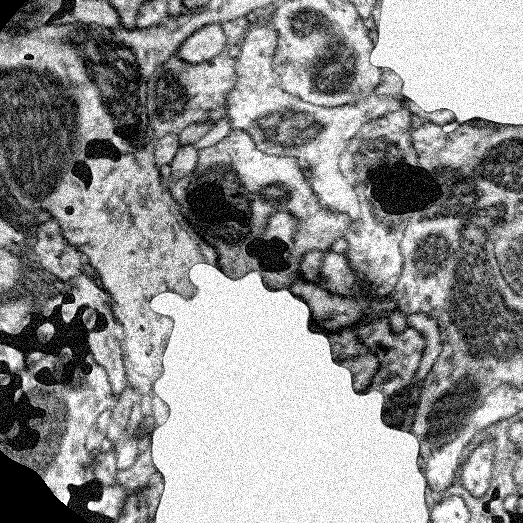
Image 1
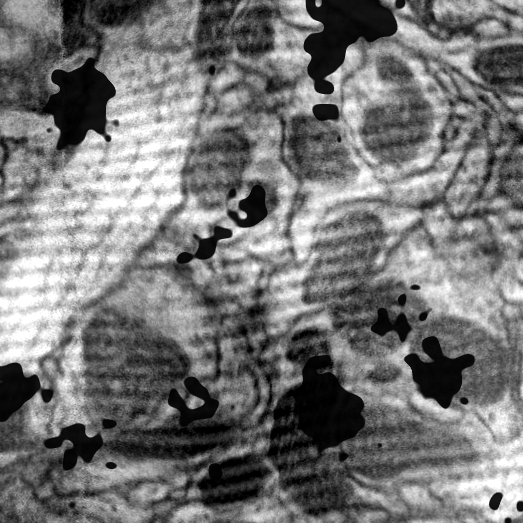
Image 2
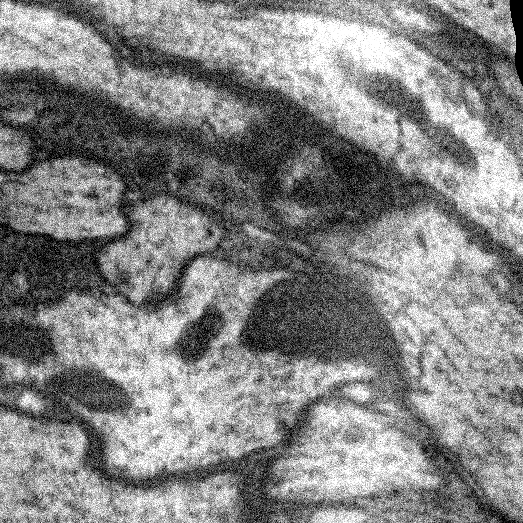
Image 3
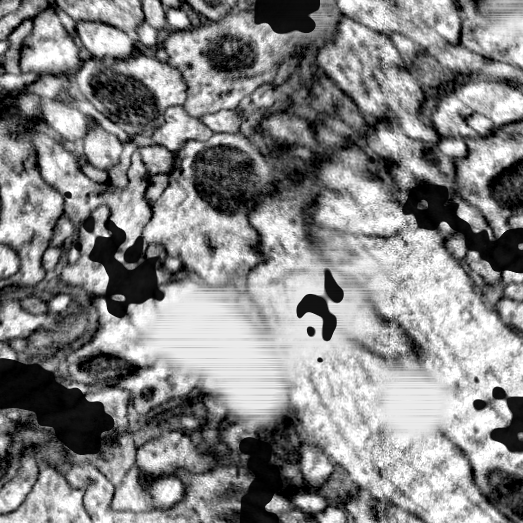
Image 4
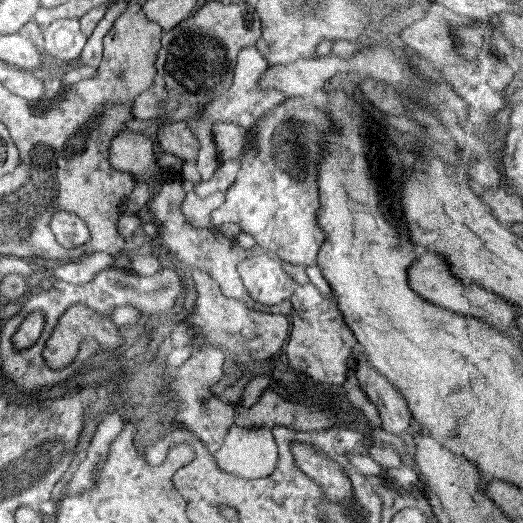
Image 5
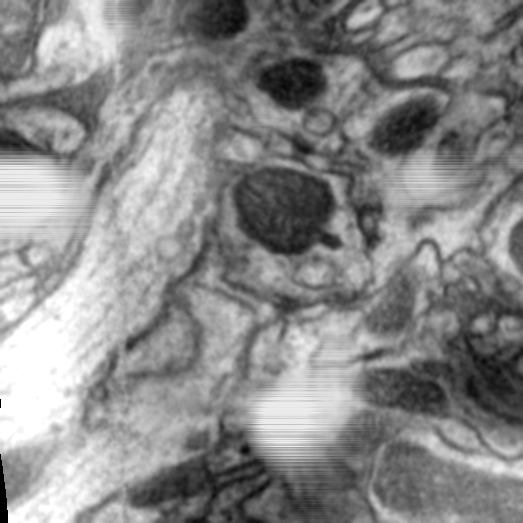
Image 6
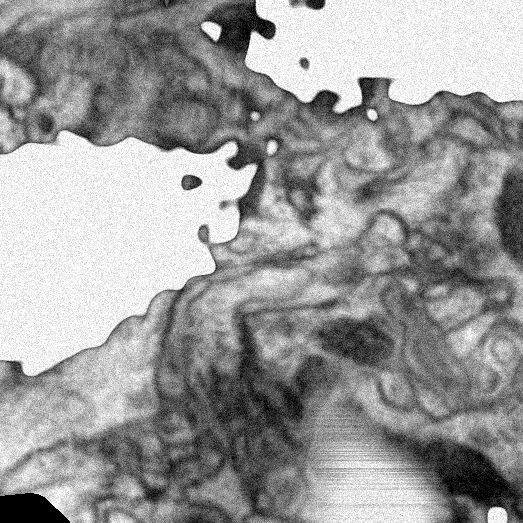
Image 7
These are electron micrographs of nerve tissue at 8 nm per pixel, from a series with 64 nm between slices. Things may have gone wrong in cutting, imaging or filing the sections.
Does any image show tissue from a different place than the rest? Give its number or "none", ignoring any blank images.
3

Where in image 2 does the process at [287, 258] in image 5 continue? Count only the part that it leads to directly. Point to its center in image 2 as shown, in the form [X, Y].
[245, 168]

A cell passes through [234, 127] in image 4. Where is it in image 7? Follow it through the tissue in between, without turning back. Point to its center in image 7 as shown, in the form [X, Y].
[240, 111]

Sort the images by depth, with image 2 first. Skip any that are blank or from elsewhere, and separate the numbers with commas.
2, 1, 6, 7, 4, 5

